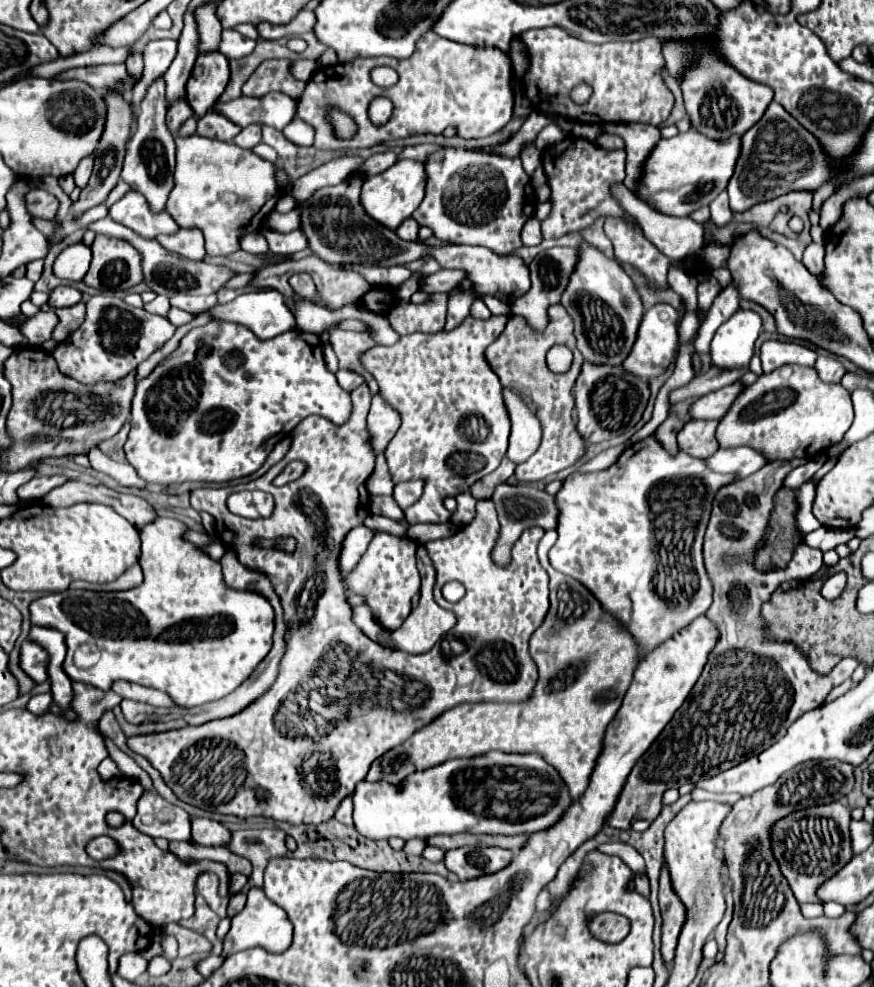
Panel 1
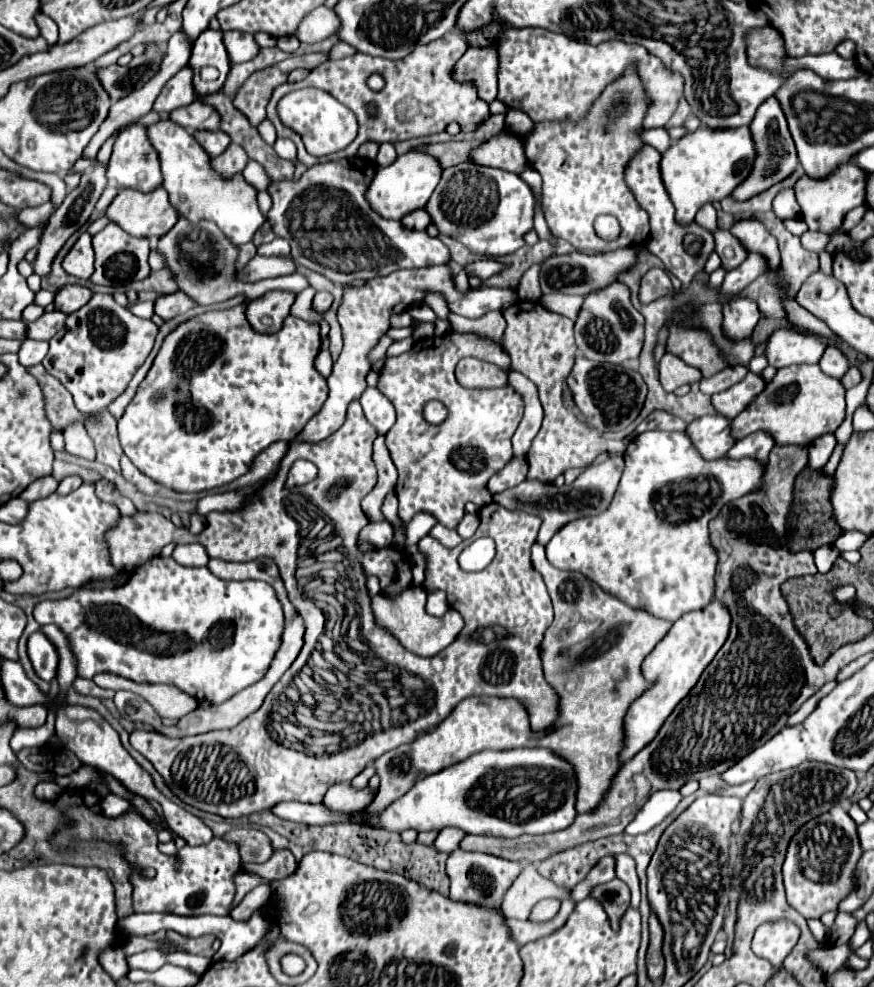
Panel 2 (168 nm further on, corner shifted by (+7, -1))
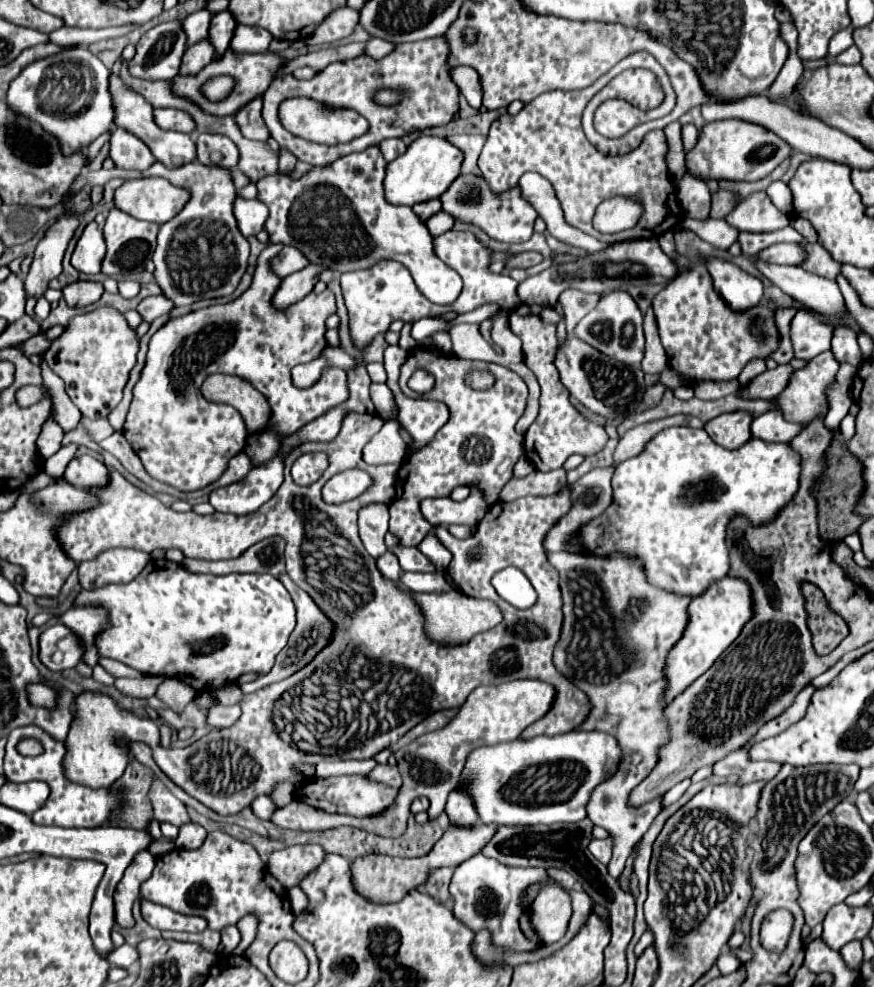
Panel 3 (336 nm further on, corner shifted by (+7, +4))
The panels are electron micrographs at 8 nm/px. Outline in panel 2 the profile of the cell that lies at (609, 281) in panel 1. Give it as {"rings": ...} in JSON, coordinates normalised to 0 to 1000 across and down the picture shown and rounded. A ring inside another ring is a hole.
{"rings":[[[701,286],[699,290],[669,300],[667,312],[658,326],[658,347],[667,361],[683,367],[711,369],[722,363],[731,363],[736,351],[736,320],[724,312],[720,292]]]}

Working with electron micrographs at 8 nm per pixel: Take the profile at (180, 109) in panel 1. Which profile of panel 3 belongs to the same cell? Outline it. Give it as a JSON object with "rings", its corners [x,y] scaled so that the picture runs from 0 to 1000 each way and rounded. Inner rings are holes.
{"rings":[[[237,40],[230,42],[230,44],[223,44],[221,48],[216,48],[212,52],[205,76],[225,76],[244,60],[246,60],[246,52],[244,52],[244,46]]]}

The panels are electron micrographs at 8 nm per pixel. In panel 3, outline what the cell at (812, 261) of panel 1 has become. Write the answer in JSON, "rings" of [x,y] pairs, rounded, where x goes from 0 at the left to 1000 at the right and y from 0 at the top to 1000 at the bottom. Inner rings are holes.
{"rings":[[[864,260],[862,266],[878,283],[882,283],[896,297],[914,305],[919,311],[944,321],[967,321],[967,305],[955,285],[907,268],[871,266]]]}

